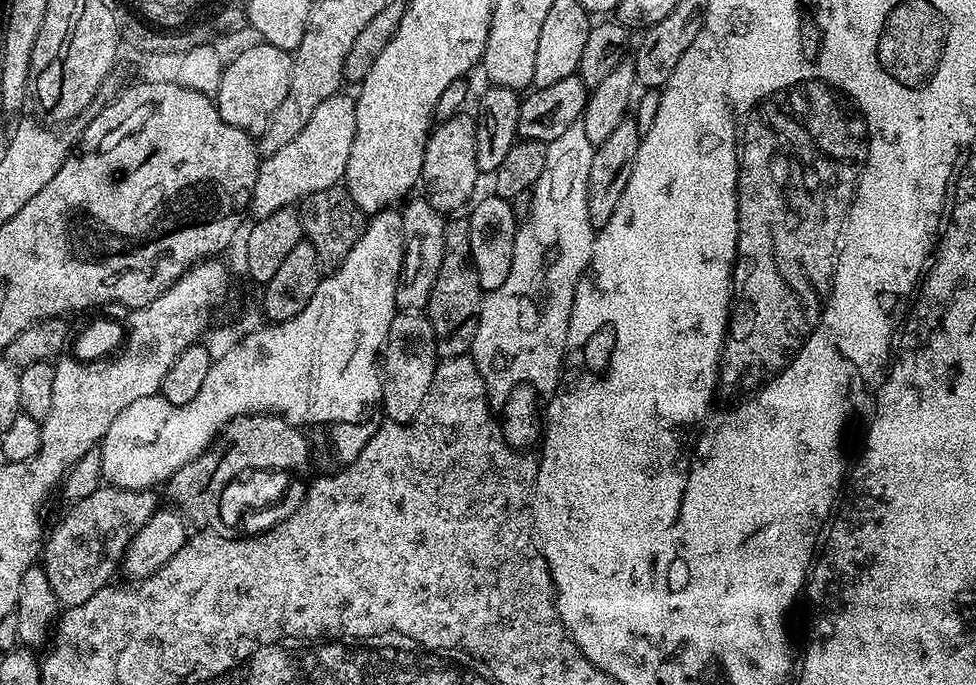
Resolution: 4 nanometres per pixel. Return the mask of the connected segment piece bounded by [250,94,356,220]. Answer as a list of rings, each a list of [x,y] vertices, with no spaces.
[[[344,95],[326,98],[294,142],[286,142],[282,150],[274,150],[263,157],[250,205],[251,215],[254,214],[256,220],[274,214],[274,210],[299,205],[305,196],[337,187],[343,181],[356,138],[356,101],[351,95]]]

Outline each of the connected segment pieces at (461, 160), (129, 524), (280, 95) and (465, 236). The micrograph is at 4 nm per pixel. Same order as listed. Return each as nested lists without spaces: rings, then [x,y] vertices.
[[[461,110],[457,116],[441,121],[431,129],[420,178],[422,188],[428,191],[425,193],[430,206],[434,206],[434,210],[441,214],[456,214],[459,208],[467,209],[477,195],[476,183],[482,179],[478,166],[477,123],[475,115],[467,116],[467,111]]]
[[[111,486],[98,487],[94,490],[94,494],[75,501],[71,505],[72,510],[65,514],[64,521],[49,536],[47,533],[46,543],[42,548],[42,567],[44,573],[50,578],[50,586],[54,586],[56,599],[65,609],[82,606],[86,598],[94,598],[98,590],[109,587],[113,579],[111,576],[115,574],[116,568],[118,572],[121,567],[125,551],[132,539],[146,526],[148,519],[158,511],[156,494],[150,488],[126,490]]]
[[[249,43],[231,57],[232,61],[229,59],[223,65],[221,82],[216,87],[214,99],[217,110],[226,122],[230,122],[230,126],[259,138],[270,126],[274,112],[282,106],[282,100],[290,90],[293,53],[273,44],[255,43]]]
[[[452,218],[444,226],[444,253],[434,290],[428,299],[426,315],[432,323],[437,337],[452,336],[464,323],[475,321],[486,293],[480,286],[480,279],[472,261],[470,250],[470,226],[467,219]]]

